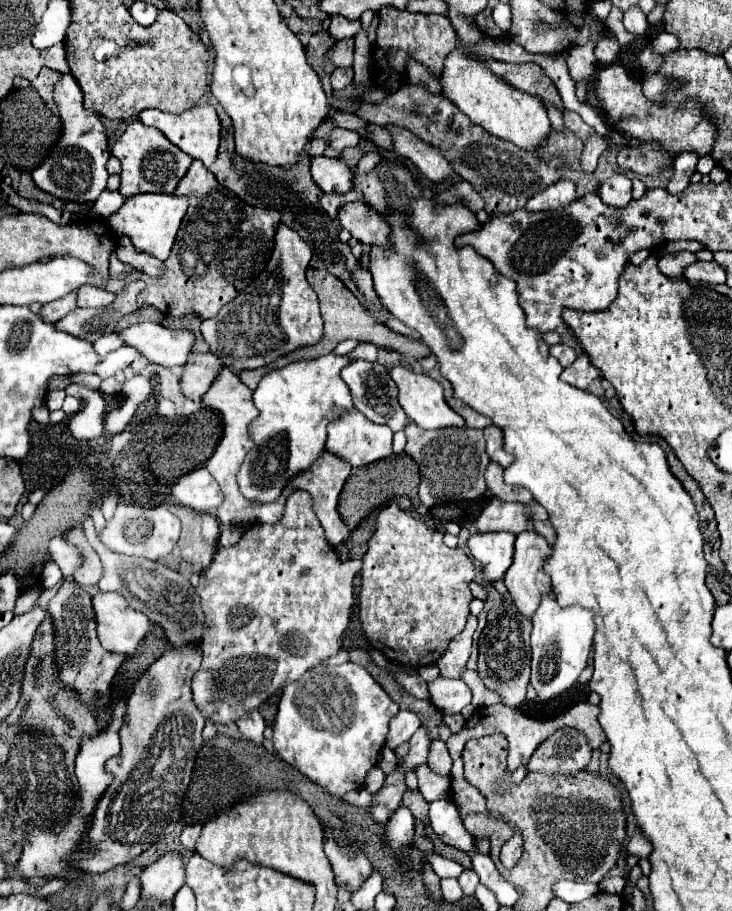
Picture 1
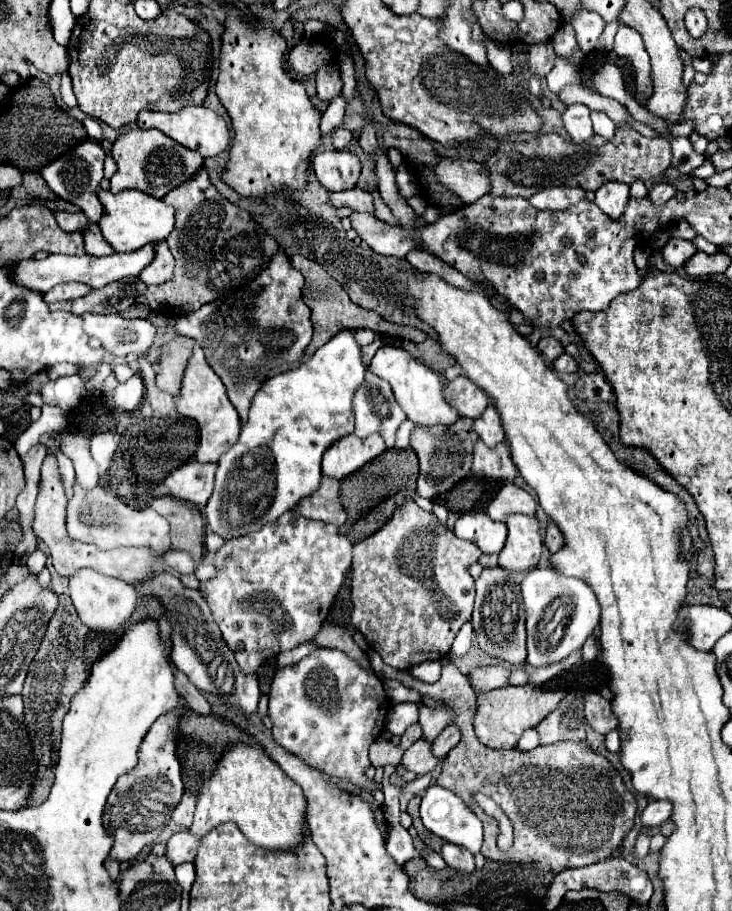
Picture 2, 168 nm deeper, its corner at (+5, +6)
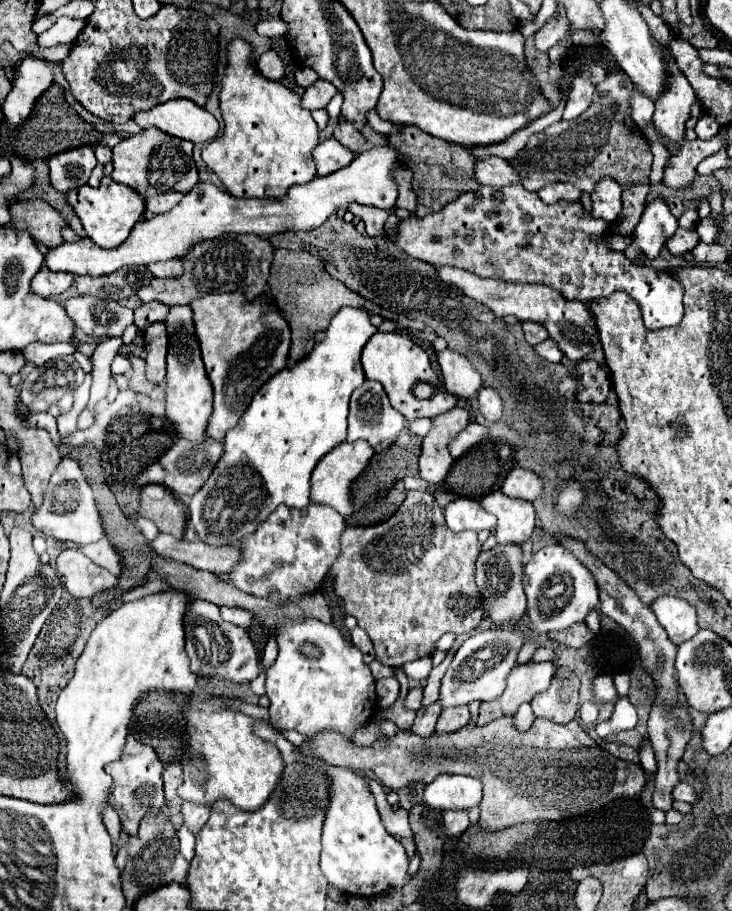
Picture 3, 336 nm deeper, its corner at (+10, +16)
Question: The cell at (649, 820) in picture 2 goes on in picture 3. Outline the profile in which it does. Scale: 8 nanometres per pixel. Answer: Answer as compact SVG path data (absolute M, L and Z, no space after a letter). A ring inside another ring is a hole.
M680 782L676 788L674 788L674 800L682 800L682 802L696 802L698 800L698 792L692 784L688 782Z

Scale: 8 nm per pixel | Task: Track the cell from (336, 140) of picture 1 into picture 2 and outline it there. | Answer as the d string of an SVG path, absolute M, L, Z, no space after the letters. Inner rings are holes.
M337 128L337 130L333 132L333 146L335 146L337 150L345 150L345 148L351 144L351 140L353 140L353 134L351 134L351 130L347 130L347 128Z

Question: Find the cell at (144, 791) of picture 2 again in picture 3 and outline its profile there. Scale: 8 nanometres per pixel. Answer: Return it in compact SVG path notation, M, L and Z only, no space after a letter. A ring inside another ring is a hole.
M134 736L126 738L126 746L122 750L122 758L110 762L104 768L112 776L112 790L108 794L110 804L120 814L120 822L128 834L138 832L138 824L144 818L148 808L160 808L164 804L164 788L162 788L162 762L158 754L150 746L142 746Z

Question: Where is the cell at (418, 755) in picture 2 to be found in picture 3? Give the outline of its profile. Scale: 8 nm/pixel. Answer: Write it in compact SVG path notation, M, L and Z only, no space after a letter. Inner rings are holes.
M434 702L434 704L430 704L430 706L422 706L422 708L418 710L416 720L414 720L412 732L418 734L418 736L422 736L422 738L430 736L430 734L434 732L434 726L436 726L436 722L438 722L440 712L442 712L442 706L440 706L438 702Z

